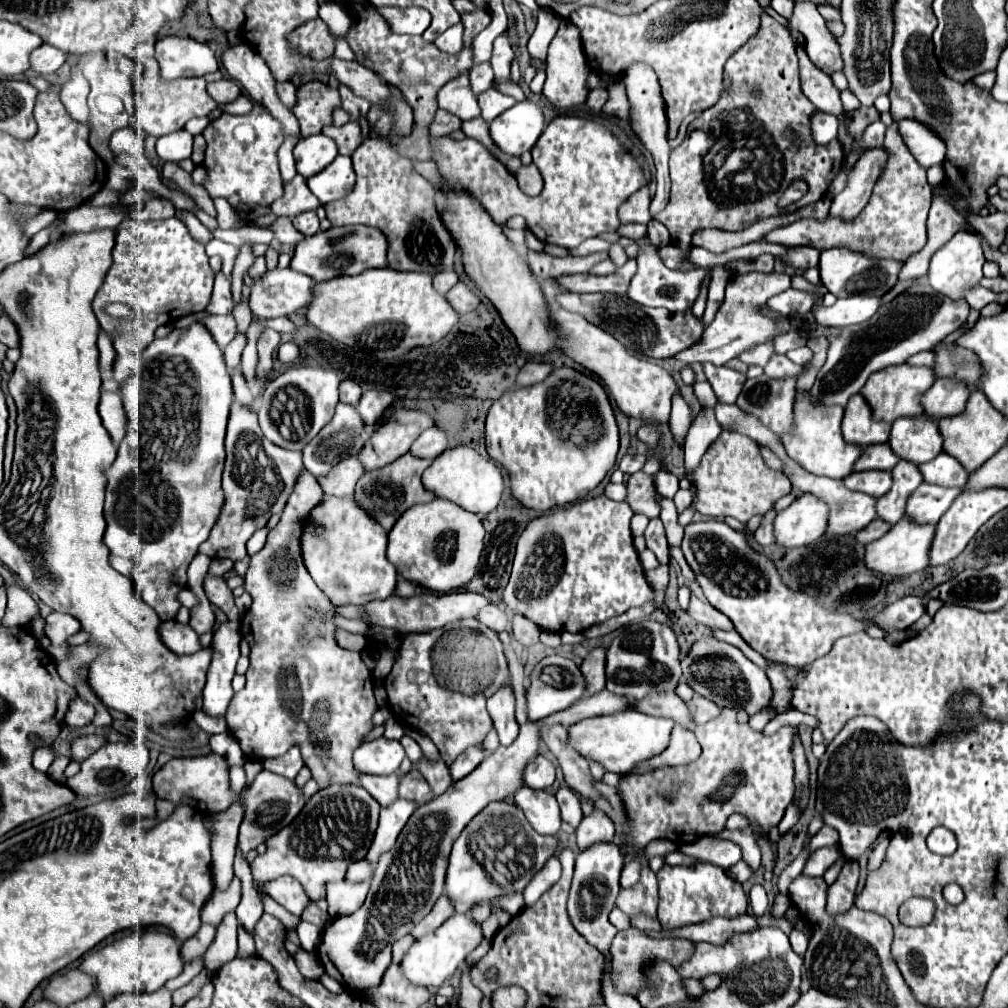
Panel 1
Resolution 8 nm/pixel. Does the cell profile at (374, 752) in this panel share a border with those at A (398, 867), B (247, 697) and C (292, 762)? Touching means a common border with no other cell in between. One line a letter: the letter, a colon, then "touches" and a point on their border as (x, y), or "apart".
A: apart
B: touches (352, 759)
C: apart

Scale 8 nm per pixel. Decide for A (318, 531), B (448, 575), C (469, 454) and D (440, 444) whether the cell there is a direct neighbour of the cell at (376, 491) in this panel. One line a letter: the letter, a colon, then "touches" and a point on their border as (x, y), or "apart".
A: touches (368, 514)
B: touches (407, 510)
C: touches (423, 482)
D: touches (418, 457)

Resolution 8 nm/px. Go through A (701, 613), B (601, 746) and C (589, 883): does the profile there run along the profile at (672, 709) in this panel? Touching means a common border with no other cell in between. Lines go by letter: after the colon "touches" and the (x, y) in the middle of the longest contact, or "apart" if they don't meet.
A: apart
B: touches (653, 715)
C: apart

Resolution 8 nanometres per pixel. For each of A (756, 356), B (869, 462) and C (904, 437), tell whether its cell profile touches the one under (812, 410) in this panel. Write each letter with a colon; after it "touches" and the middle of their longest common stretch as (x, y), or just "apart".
A: apart
B: touches (856, 459)
C: apart

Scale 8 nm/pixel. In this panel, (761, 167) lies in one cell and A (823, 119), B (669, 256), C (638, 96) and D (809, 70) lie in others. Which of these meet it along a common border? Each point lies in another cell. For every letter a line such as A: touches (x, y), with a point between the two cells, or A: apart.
A: touches (826, 143)
B: touches (679, 248)
C: touches (669, 184)
D: touches (800, 83)

